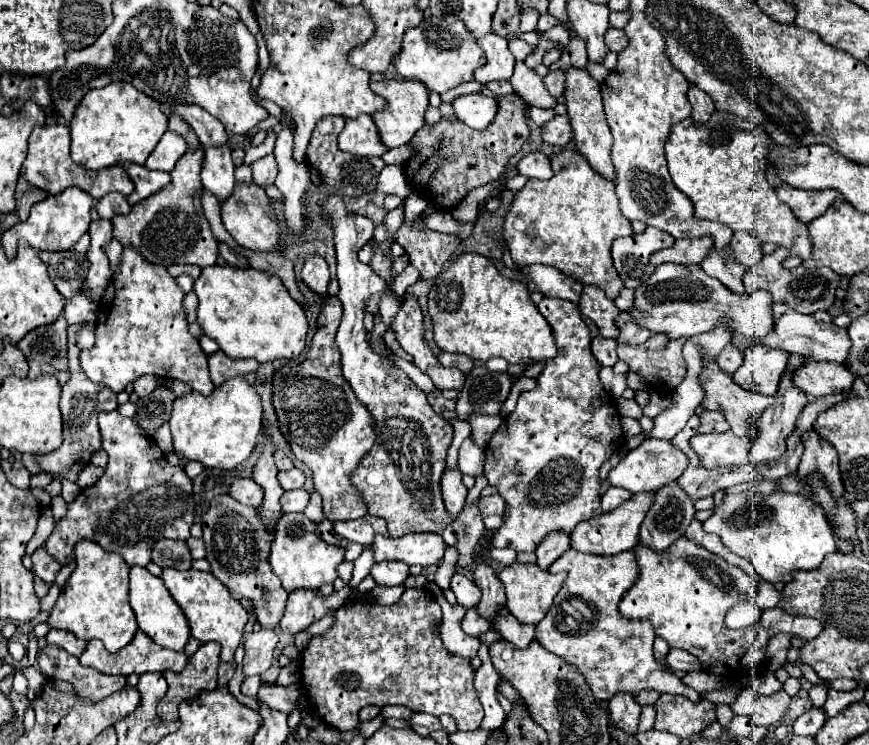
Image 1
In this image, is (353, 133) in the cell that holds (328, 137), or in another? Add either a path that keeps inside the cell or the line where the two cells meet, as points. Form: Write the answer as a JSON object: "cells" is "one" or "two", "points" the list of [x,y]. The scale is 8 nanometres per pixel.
{"cells":"two","points":[[346,119],[346,125],[338,138],[340,150],[364,158],[382,157]]}

